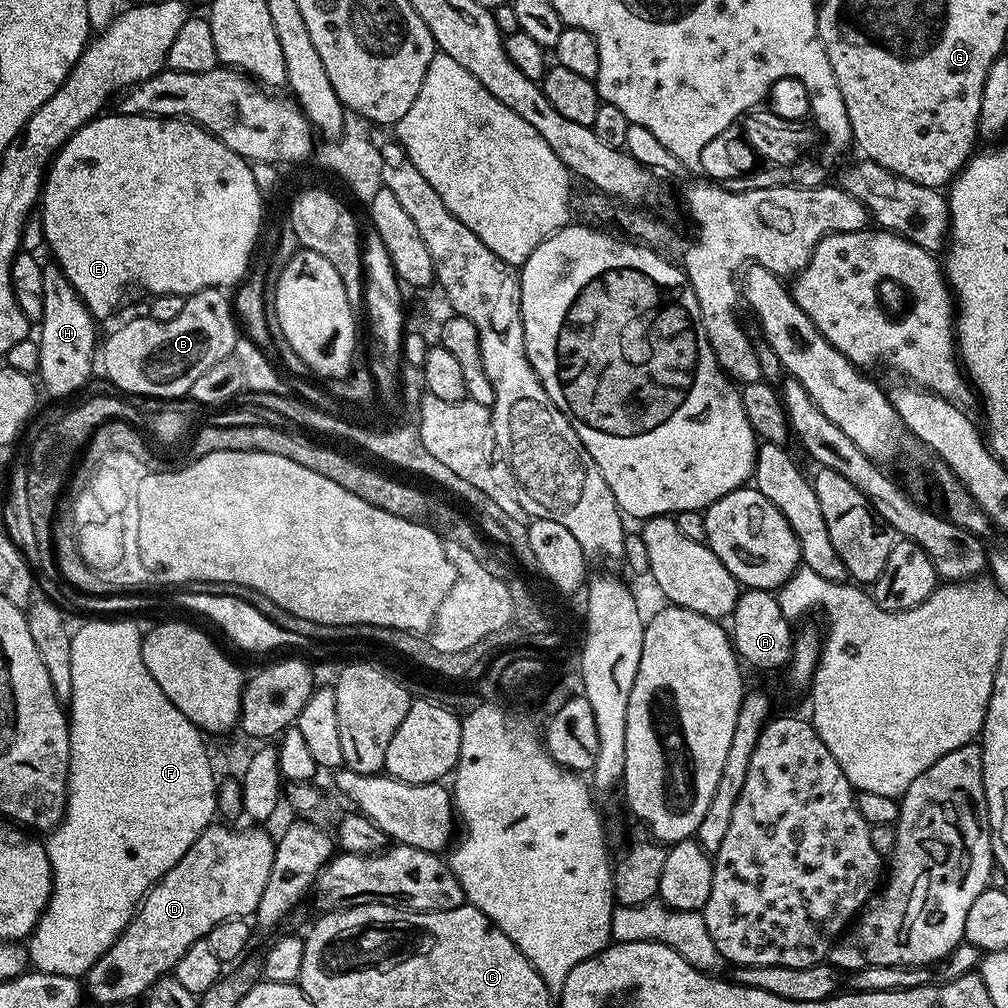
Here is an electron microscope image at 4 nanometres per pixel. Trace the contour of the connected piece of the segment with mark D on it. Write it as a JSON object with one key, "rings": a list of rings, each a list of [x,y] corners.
{"rings":[[[219,822],[213,823],[208,829],[197,838],[190,846],[190,850],[186,850],[186,854],[182,854],[182,858],[173,868],[169,870],[160,880],[156,881],[148,890],[148,895],[140,902],[140,907],[136,909],[136,915],[132,917],[132,921],[122,930],[120,937],[114,942],[114,946],[110,946],[110,950],[106,950],[106,954],[102,954],[102,958],[98,958],[98,962],[94,962],[94,966],[86,974],[86,992],[89,997],[93,996],[100,1004],[124,1004],[127,1000],[139,1001],[141,997],[147,993],[152,987],[155,980],[169,975],[175,969],[178,958],[182,958],[182,954],[186,954],[186,950],[190,950],[190,946],[194,946],[194,942],[205,939],[210,930],[214,930],[214,926],[218,926],[218,922],[226,922],[233,920],[235,916],[251,917],[258,906],[258,898],[262,898],[262,890],[266,890],[266,878],[270,878],[270,866],[274,862],[274,850],[276,849],[273,837],[268,837],[263,832],[263,827],[250,826],[254,828],[223,828]]]}

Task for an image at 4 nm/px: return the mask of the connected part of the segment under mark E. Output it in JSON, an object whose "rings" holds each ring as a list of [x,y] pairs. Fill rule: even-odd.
{"rings":[[[101,114],[96,119],[84,124],[69,138],[61,148],[56,149],[56,155],[53,156],[51,164],[48,165],[48,170],[44,174],[44,186],[40,193],[38,201],[38,216],[40,212],[40,224],[44,227],[44,240],[48,243],[48,248],[52,251],[51,259],[57,266],[64,271],[66,278],[70,282],[70,286],[74,286],[74,290],[82,298],[82,302],[90,310],[90,314],[94,318],[100,316],[112,316],[119,310],[123,304],[128,304],[131,300],[136,300],[139,296],[154,297],[162,294],[178,294],[185,298],[192,295],[194,292],[200,292],[204,288],[218,288],[221,290],[227,289],[227,284],[231,286],[239,285],[249,271],[250,265],[253,263],[252,251],[256,248],[256,239],[260,236],[260,223],[264,220],[264,200],[262,190],[256,185],[256,179],[252,173],[252,164],[239,156],[234,150],[230,150],[230,146],[223,144],[213,132],[206,131],[201,124],[195,124],[193,120],[186,120],[178,116],[125,116],[123,114],[115,114],[116,116],[108,116],[109,114]]]}

